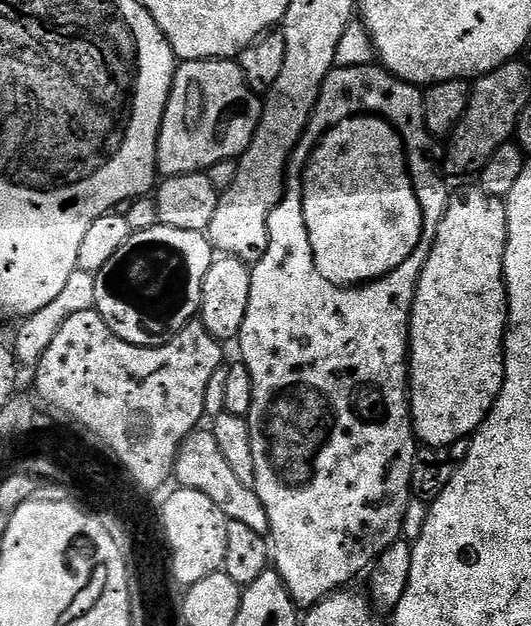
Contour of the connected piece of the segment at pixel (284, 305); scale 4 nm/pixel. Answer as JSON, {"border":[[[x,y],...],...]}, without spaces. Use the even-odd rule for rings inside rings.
{"border":[[[378,65],[335,66],[324,81],[318,103],[310,115],[310,124],[306,126],[306,131],[300,137],[290,158],[290,163],[286,166],[286,189],[282,193],[282,200],[278,202],[276,209],[272,209],[272,213],[268,217],[268,249],[264,253],[264,257],[260,257],[260,261],[253,264],[250,273],[252,293],[248,293],[248,313],[244,313],[244,325],[238,334],[236,346],[238,346],[239,353],[242,354],[239,355],[240,361],[248,369],[248,377],[252,377],[252,409],[248,416],[248,422],[252,437],[252,458],[256,461],[256,481],[253,489],[259,495],[259,499],[268,513],[273,570],[280,573],[288,593],[294,598],[295,604],[302,609],[312,608],[334,592],[349,588],[353,584],[350,582],[361,571],[366,573],[373,568],[374,562],[384,553],[384,549],[388,549],[394,542],[403,538],[404,517],[412,498],[410,490],[412,469],[420,450],[419,440],[414,434],[414,422],[410,416],[410,314],[416,297],[416,285],[420,281],[420,273],[432,253],[438,226],[440,221],[444,221],[444,213],[448,209],[452,194],[451,188],[446,188],[446,183],[442,180],[443,172],[440,167],[440,172],[438,172],[438,167],[434,164],[434,155],[430,152],[430,142],[432,142],[432,136],[424,121],[424,95],[415,84],[397,79],[395,75]],[[367,113],[377,115],[392,124],[398,130],[398,136],[402,139],[403,145],[406,146],[406,166],[410,168],[410,180],[414,182],[414,192],[420,201],[422,210],[422,236],[420,245],[414,250],[412,257],[408,257],[408,261],[404,261],[404,265],[396,265],[396,269],[392,269],[392,273],[379,279],[373,279],[371,283],[363,283],[356,287],[341,287],[328,281],[328,277],[324,277],[320,273],[320,269],[316,269],[312,241],[308,241],[308,225],[304,225],[302,176],[306,174],[310,154],[328,131],[346,119]]]}

